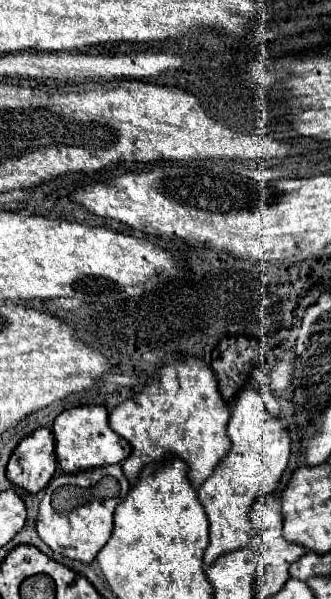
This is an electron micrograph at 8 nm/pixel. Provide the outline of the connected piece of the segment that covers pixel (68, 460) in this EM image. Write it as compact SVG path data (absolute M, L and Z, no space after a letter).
M88 404L64 410L54 420L52 432L56 438L56 456L62 472L78 472L86 468L98 468L104 464L120 464L132 452L132 446L108 426L106 406Z

